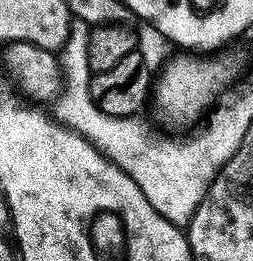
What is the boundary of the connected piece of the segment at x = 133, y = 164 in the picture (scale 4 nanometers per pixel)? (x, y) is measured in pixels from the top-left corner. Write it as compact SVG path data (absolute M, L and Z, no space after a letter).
M79 16L72 18L68 39L58 54L60 69L64 71L65 86L63 94L54 103L56 121L81 134L115 166L122 168L122 172L126 172L126 176L130 176L130 180L134 180L134 184L142 188L142 196L150 200L152 207L163 218L170 220L175 226L187 227L216 174L235 152L236 134L228 134L228 138L224 138L224 134L216 134L216 130L220 130L220 122L214 122L212 130L208 130L200 139L193 138L181 144L156 138L151 121L118 124L118 119L114 116L106 116L106 112L96 107L88 91L90 71L86 48L89 33L90 27L86 20Z

